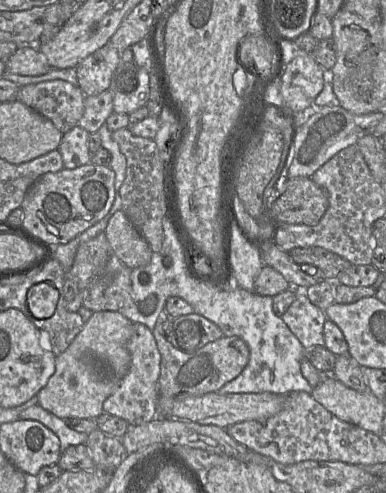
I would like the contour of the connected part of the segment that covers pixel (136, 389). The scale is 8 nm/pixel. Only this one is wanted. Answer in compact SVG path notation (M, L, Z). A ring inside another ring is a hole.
M141 323L134 324L134 333L128 342L131 356L129 372L118 382L118 388L103 402L103 411L126 420L130 426L150 422L157 416L158 380L161 354L152 331Z

